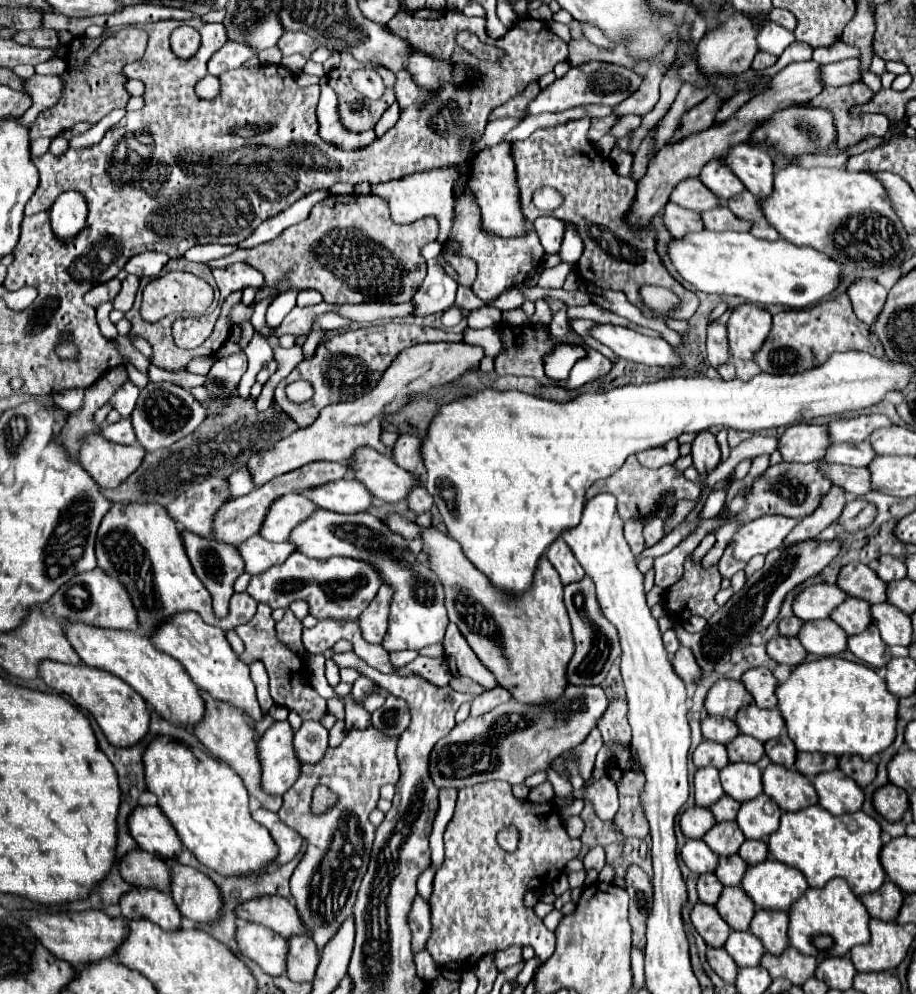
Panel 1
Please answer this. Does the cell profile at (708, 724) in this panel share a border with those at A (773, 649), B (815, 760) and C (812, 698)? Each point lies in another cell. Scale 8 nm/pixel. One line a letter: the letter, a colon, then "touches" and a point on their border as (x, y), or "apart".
A: apart
B: apart
C: apart

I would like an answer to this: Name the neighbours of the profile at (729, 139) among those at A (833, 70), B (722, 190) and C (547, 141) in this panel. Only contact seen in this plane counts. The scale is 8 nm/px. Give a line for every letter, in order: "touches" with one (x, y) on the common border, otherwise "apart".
A: touches (821, 77)
B: touches (707, 162)
C: touches (631, 211)

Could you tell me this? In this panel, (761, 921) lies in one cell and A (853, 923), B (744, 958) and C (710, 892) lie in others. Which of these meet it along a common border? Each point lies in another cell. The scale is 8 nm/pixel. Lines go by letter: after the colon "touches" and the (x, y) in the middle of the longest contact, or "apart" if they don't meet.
A: touches (787, 928)
B: touches (758, 939)
C: apart

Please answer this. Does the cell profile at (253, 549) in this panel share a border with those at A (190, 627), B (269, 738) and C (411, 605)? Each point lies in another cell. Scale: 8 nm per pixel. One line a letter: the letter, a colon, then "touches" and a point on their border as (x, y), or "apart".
A: apart
B: apart
C: touches (294, 544)

